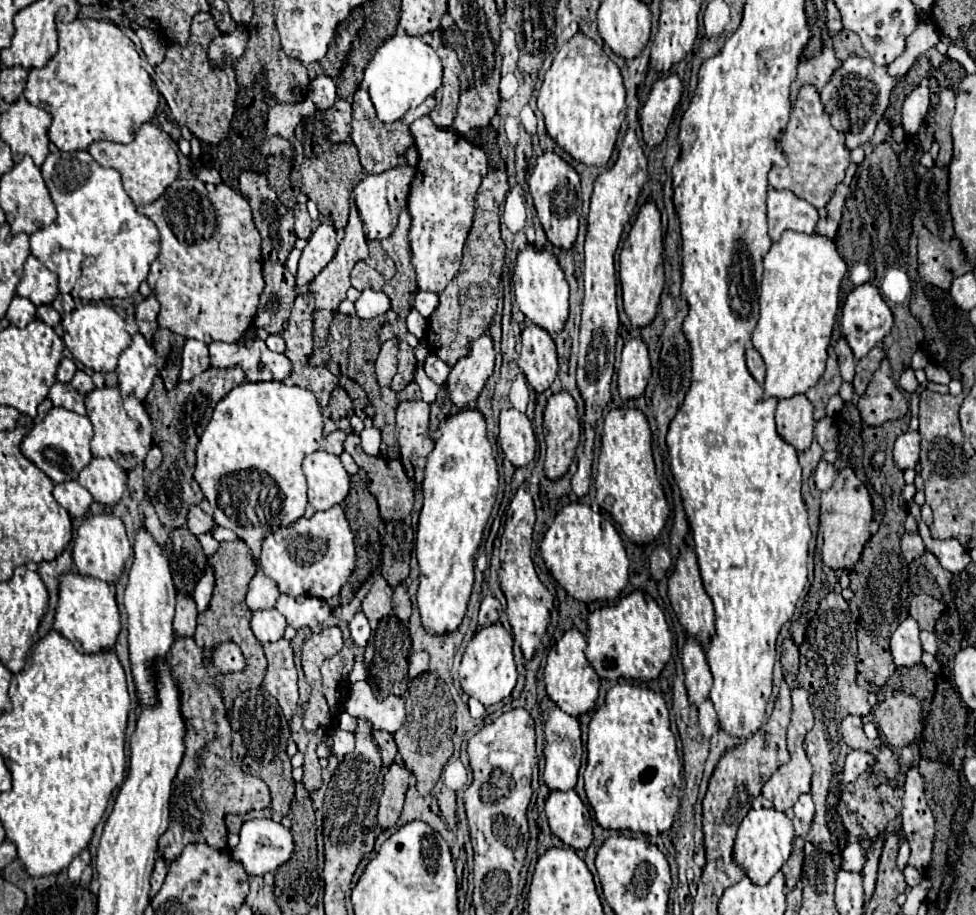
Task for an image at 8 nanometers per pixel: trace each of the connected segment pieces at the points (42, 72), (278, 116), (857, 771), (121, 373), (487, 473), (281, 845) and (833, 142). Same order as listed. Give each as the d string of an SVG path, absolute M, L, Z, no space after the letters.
M56 19L56 24L58 53L42 69L30 69L24 89L24 97L32 105L42 107L52 115L52 125L48 129L50 141L60 151L88 149L92 141L100 139L116 143L132 141L132 133L144 121L150 121L156 115L160 97L152 77L148 75L148 72L155 72L154 68L147 62L142 49L130 41L114 23L104 23L100 19L76 19L72 23L62 23Z
M298 103L290 105L274 105L268 111L268 121L266 121L266 137L280 135L282 139L292 141L294 139L294 129L300 123L300 113L298 113Z
M852 751L846 757L846 765L844 765L844 773L842 773L842 785L856 781L862 773L866 773L868 769L872 769L872 765L876 763L872 753L866 751Z
M134 333L132 343L120 353L116 367L118 387L124 395L134 393L140 401L146 397L154 377L158 375L154 359L156 353L152 345L140 333Z
M470 407L440 423L440 431L442 435L426 463L424 507L416 531L416 559L420 567L416 601L422 629L436 637L454 633L466 615L474 585L476 553L498 493L498 467L486 439L484 417Z
M252 819L240 829L240 843L232 849L232 857L248 875L274 873L294 853L290 829L272 819Z
M810 85L800 89L792 107L790 123L782 133L782 151L788 165L770 169L770 187L778 191L792 191L796 197L808 201L816 209L826 207L836 191L836 185L844 179L844 173L850 165L850 153L844 149L844 141L840 141L840 133L832 129L818 91Z

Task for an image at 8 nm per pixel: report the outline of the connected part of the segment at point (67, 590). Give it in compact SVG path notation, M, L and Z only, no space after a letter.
M66 571L60 575L60 593L54 615L54 629L70 641L78 641L82 651L94 653L100 649L112 649L120 631L120 613L116 607L112 587L96 577L82 575L78 571Z

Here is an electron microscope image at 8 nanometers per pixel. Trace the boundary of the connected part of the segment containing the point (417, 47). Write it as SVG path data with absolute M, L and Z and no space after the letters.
M398 33L378 47L364 71L364 83L368 85L376 115L382 121L392 123L402 119L408 109L418 107L430 95L434 95L434 91L442 85L442 63L436 51L424 43L422 37Z

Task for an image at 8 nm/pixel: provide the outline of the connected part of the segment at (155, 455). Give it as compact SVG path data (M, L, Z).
M152 447L150 453L146 455L146 461L144 461L146 471L154 471L154 469L160 465L160 461L162 461L162 453L160 453L160 449L158 449L158 447Z

